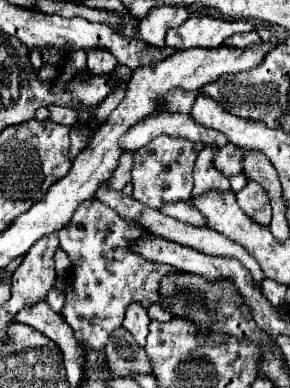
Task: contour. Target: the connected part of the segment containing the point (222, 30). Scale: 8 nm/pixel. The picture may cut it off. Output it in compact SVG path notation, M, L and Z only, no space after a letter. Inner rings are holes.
M191 16L185 24L171 28L165 44L177 50L185 48L217 48L225 38L237 32L251 32L253 20L217 20L209 16Z

